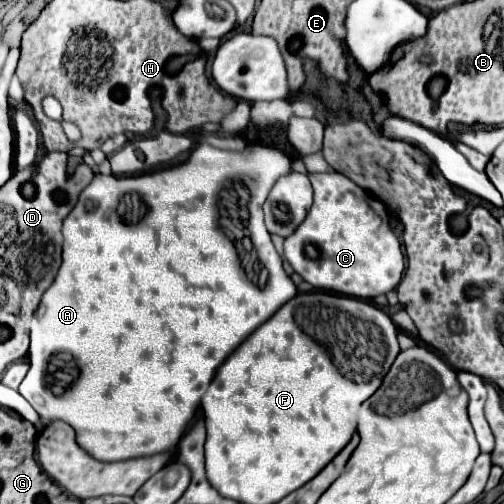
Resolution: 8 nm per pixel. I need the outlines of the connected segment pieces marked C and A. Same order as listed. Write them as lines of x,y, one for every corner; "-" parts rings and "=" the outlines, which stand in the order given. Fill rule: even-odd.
338,172
330,174
308,174
314,186
314,204
306,216
306,220
298,226
298,230
284,240
284,256
308,284
318,290
328,290
344,296
354,296
362,300
370,300
378,294
386,294
394,290
404,272
404,254
398,238
390,228
390,216
376,216
370,206
370,194
344,178
=
250,142
242,152
234,150
218,150
212,146
196,148
188,162
158,170
154,174
144,176
104,176
96,174
94,180
82,190
78,204
68,214
62,226
62,266
50,284
50,288
44,292
40,306
32,320
30,330
30,370
20,384
20,394
34,406
38,412
36,430
42,432
50,422
62,420
70,424
76,432
76,442
100,462
120,462
124,458
138,458
146,456
148,442
156,438
168,438
168,440
180,440
188,422
194,418
194,412
198,408
198,388
206,388
210,380
214,378
220,364
262,324
266,322
284,302
296,296
296,286
290,280
290,276
282,268
282,260
270,240
270,232
264,226
264,214
262,204
268,198
268,192
272,190
274,182
286,174
292,172
292,160
286,152
282,152
276,146
-
242,216
242,236
250,242
246,242
246,260
250,264
242,264
242,258
238,256
238,248
234,240
230,240
224,232
224,218
234,220

